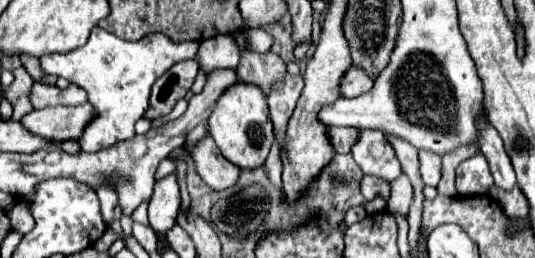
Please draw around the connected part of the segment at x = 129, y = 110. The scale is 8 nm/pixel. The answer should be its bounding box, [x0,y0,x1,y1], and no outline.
[40,26,196,152]

